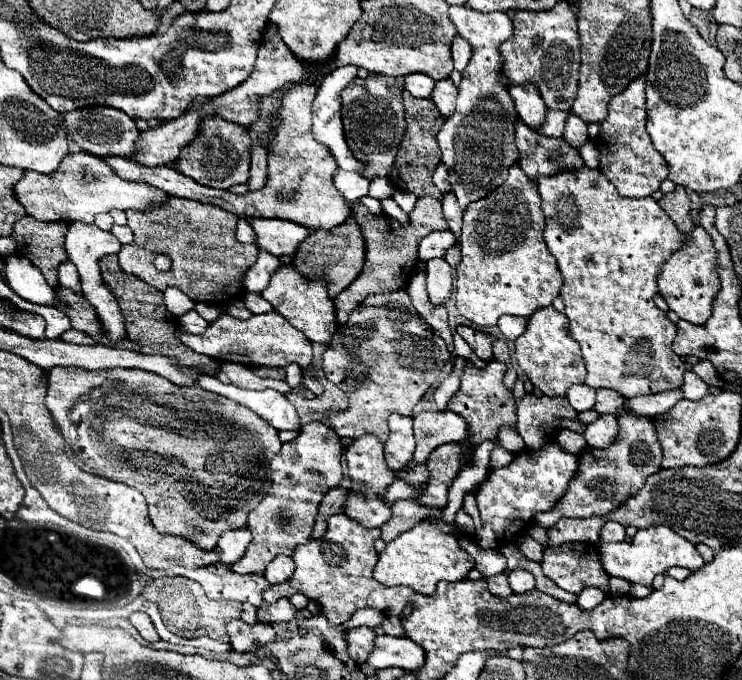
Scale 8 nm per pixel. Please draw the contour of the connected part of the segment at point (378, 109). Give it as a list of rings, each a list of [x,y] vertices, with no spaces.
[[[368,75],[366,79],[356,77],[342,91],[342,121],[346,141],[356,159],[368,165],[366,179],[386,177],[396,157],[396,147],[402,141],[406,131],[404,123],[404,105],[402,105],[402,77],[384,77],[384,75]]]

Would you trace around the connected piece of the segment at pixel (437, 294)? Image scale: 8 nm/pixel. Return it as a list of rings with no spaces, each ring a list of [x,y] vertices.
[[[432,259],[426,263],[428,273],[428,295],[434,305],[446,303],[452,293],[452,273],[450,265],[444,259]]]

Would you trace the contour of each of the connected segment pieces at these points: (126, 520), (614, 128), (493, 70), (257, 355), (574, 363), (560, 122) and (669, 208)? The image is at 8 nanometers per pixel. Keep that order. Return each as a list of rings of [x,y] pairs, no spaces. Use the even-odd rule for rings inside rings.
[[[4,409],[4,411],[10,417],[10,425],[14,431],[14,445],[16,451],[20,453],[28,479],[58,515],[74,523],[80,523],[88,529],[110,531],[114,535],[132,541],[144,565],[150,569],[168,569],[172,565],[196,569],[218,563],[216,551],[202,551],[188,539],[156,533],[148,517],[148,505],[140,491],[124,483],[114,483],[98,475],[88,475],[76,463],[72,463],[72,459],[64,453],[64,439],[56,429],[48,409]]]
[[[638,77],[622,93],[612,97],[612,101],[608,105],[608,117],[600,123],[600,133],[594,139],[594,145],[600,151],[600,171],[604,171],[604,175],[614,183],[614,187],[618,189],[618,193],[622,197],[630,197],[630,199],[640,199],[640,197],[648,197],[648,195],[656,193],[660,189],[662,181],[668,179],[668,165],[664,165],[664,157],[660,157],[660,153],[656,153],[656,149],[652,149],[652,141],[646,131],[644,87],[646,87],[646,79]]]
[[[450,7],[450,19],[456,25],[458,35],[470,43],[472,57],[462,71],[456,111],[438,131],[438,145],[450,173],[452,191],[458,197],[460,209],[466,209],[468,203],[478,201],[500,187],[508,177],[508,169],[518,163],[518,149],[514,143],[518,113],[508,93],[508,85],[502,83],[504,69],[500,69],[498,49],[512,37],[512,19],[500,11],[480,13],[470,7]]]
[[[220,309],[220,317],[210,323],[206,333],[202,335],[190,335],[184,329],[178,331],[180,341],[186,343],[196,353],[214,357],[218,361],[232,361],[242,363],[248,367],[256,365],[268,365],[268,367],[286,367],[288,363],[298,363],[300,367],[306,367],[312,363],[312,347],[310,341],[304,337],[302,331],[294,329],[280,313],[264,313],[264,315],[252,315],[250,319],[242,321],[232,317],[226,309]]]
[[[544,307],[528,319],[526,331],[514,341],[518,367],[526,373],[534,387],[538,387],[548,397],[564,397],[568,389],[576,383],[584,383],[586,365],[580,353],[580,345],[570,337],[568,319],[554,307]]]
[[[548,109],[544,123],[540,127],[536,127],[536,133],[546,135],[546,137],[562,137],[566,117],[568,117],[566,111],[550,111]]]
[[[676,187],[676,191],[664,195],[658,203],[668,213],[668,217],[676,223],[676,227],[680,231],[690,233],[696,227],[696,223],[694,223],[694,219],[690,215],[690,211],[692,211],[690,209],[690,199],[688,199],[688,195],[686,195],[686,191],[682,187]]]

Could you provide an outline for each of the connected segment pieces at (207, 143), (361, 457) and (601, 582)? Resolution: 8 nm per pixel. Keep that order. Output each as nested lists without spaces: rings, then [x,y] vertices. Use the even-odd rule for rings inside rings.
[[[210,117],[202,123],[202,133],[182,149],[178,161],[174,167],[198,181],[206,187],[216,189],[230,189],[232,185],[246,183],[248,181],[248,169],[250,169],[250,155],[252,155],[252,139],[248,137],[248,129],[230,121],[224,121],[220,117]]]
[[[368,435],[358,437],[346,449],[346,463],[348,463],[348,475],[352,479],[352,487],[348,493],[348,501],[344,505],[344,513],[356,519],[358,523],[362,523],[364,527],[382,527],[390,519],[392,511],[388,505],[384,505],[380,495],[396,479],[396,473],[388,469],[384,461],[384,445],[376,437],[368,437]]]
[[[576,541],[546,547],[542,571],[558,587],[576,595],[588,587],[598,587],[608,593],[608,573],[604,573],[600,553],[594,543]]]

